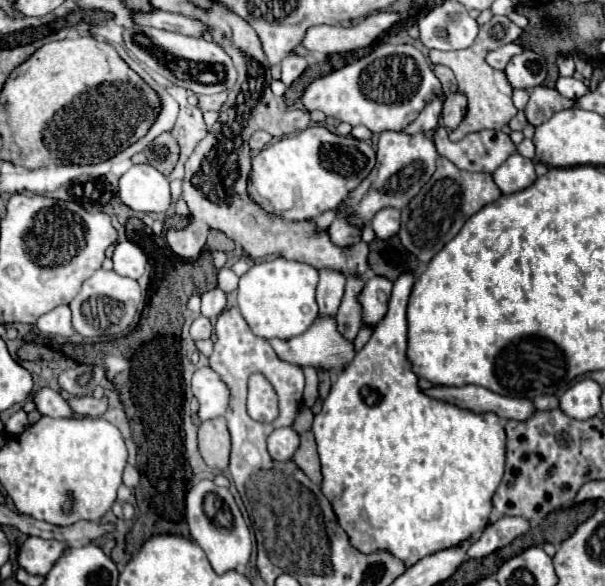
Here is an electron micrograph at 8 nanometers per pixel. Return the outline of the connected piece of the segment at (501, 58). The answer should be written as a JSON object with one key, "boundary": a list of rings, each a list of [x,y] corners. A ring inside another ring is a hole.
{"boundary":[[[505,44],[505,46],[499,46],[497,50],[491,50],[485,60],[487,60],[489,66],[493,66],[493,68],[497,68],[497,70],[505,70],[507,62],[509,62],[515,54],[521,54],[523,50],[525,50],[525,48],[519,46],[519,44]]]}

